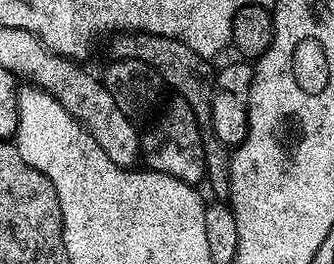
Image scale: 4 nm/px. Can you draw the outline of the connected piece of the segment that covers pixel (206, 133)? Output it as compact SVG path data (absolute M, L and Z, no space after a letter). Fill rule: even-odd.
M150 32L117 34L109 44L110 57L113 60L140 60L146 68L152 70L162 81L166 80L174 88L176 95L195 113L201 127L203 150L205 151L205 174L207 185L221 202L229 198L229 157L230 149L213 132L213 90L215 87L215 68L204 56L195 54L191 46L183 46L183 42L172 40L166 36L153 36Z

